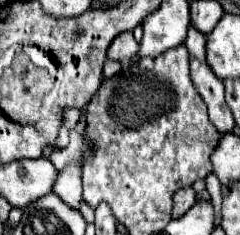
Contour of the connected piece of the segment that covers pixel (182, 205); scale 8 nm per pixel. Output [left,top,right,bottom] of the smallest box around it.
[172,187,196,219]

